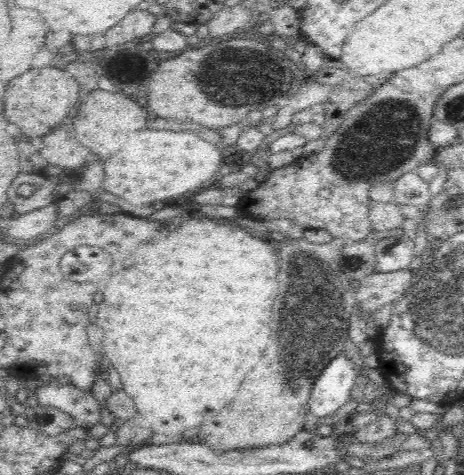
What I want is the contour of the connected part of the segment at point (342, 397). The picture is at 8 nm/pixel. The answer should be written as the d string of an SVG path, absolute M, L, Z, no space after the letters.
M345 353L335 356L322 369L311 388L308 412L318 419L334 415L351 399L359 376L357 367Z

